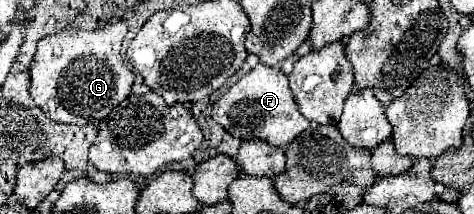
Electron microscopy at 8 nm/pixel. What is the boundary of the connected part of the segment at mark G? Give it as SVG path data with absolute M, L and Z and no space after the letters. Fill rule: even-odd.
M112 20L104 28L90 30L90 32L74 32L72 28L58 32L56 36L46 36L38 42L38 50L34 54L32 66L30 66L30 96L34 102L42 108L48 118L62 124L98 124L96 120L108 116L108 108L116 108L132 88L134 74L124 66L124 60L120 56L120 44L126 36L126 24ZM88 110L96 110L98 114L92 116Z

